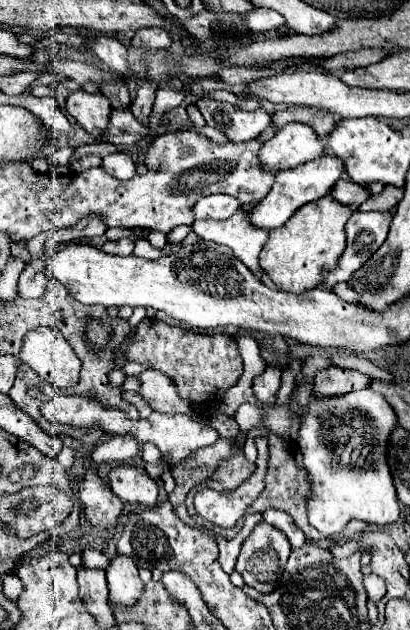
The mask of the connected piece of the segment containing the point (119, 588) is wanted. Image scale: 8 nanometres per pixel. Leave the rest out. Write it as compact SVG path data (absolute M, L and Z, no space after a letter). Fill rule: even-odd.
M115 554L105 568L107 582L109 582L109 604L113 606L131 606L135 604L137 596L143 592L143 582L139 578L137 566L133 558Z

